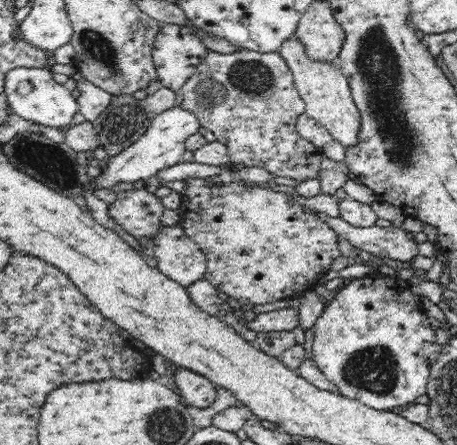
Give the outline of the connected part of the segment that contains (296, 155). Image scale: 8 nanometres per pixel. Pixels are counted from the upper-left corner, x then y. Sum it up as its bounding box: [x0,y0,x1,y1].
[180,48,324,183]

